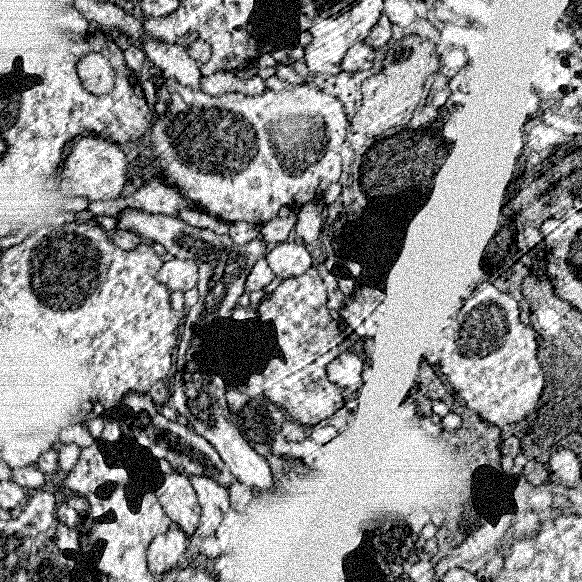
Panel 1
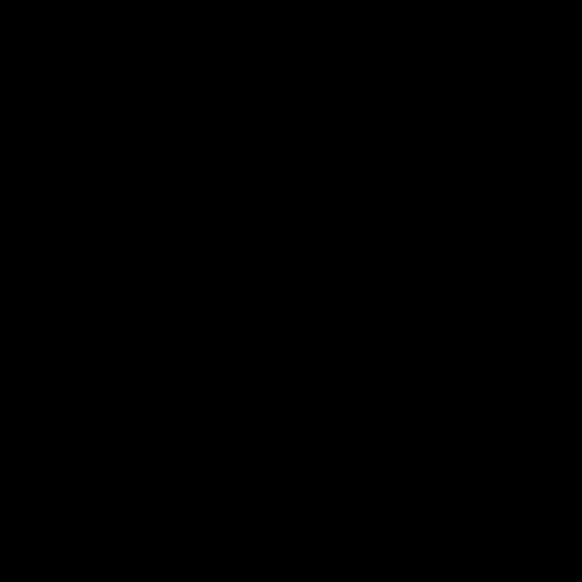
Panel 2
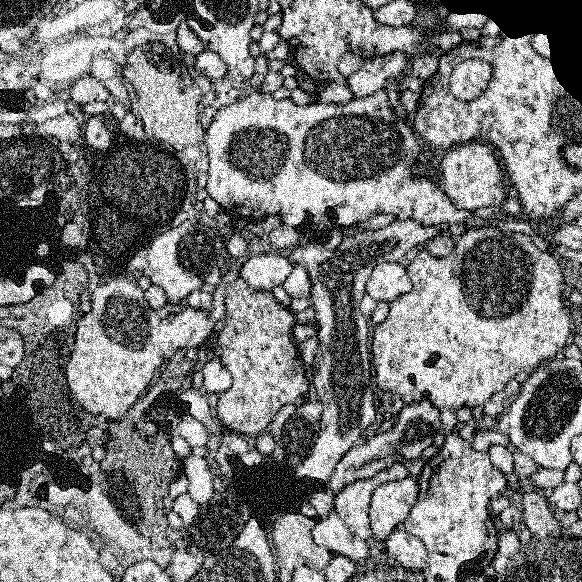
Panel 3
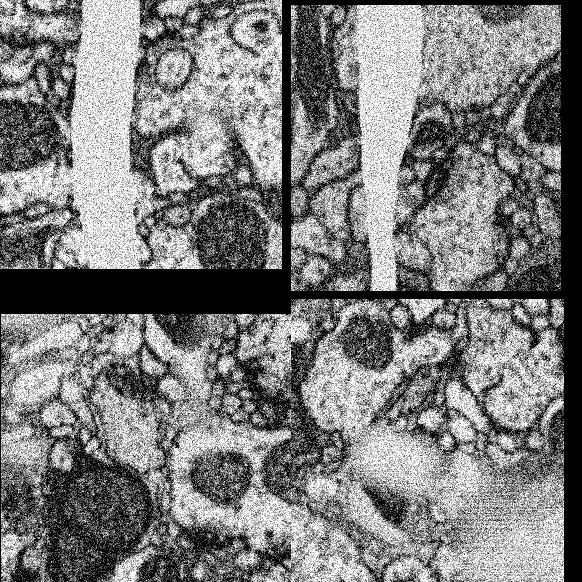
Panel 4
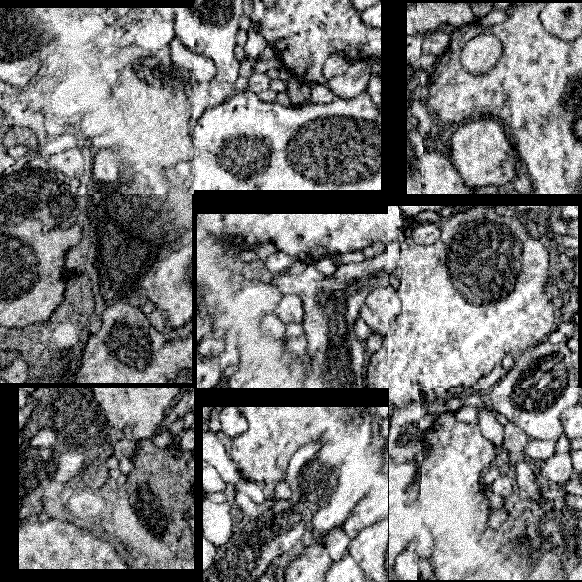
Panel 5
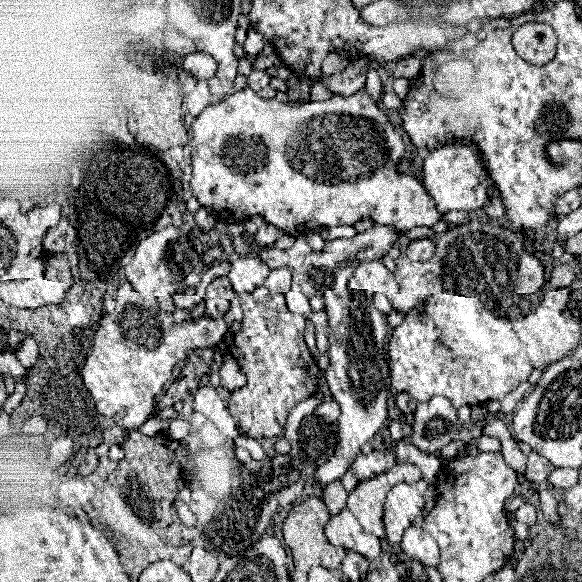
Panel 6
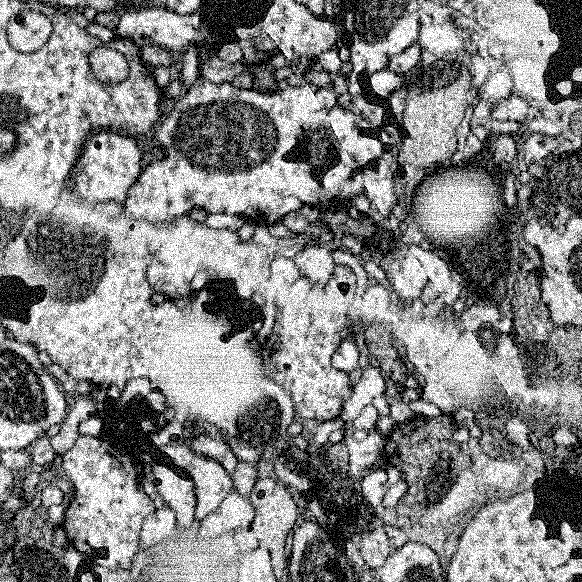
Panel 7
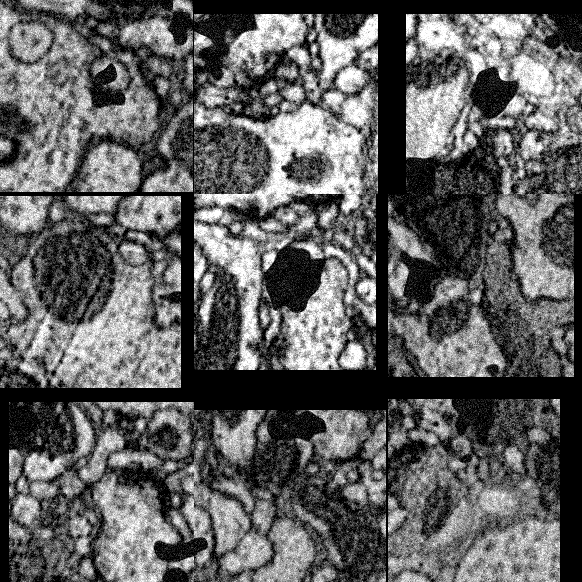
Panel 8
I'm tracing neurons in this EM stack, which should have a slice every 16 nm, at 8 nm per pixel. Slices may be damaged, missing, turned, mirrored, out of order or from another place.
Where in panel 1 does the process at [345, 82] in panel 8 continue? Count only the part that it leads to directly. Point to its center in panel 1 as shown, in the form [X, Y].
[359, 58]

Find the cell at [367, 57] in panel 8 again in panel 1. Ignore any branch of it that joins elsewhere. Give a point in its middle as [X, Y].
[378, 36]

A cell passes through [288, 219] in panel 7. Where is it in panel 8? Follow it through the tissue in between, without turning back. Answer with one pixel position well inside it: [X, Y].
[285, 215]

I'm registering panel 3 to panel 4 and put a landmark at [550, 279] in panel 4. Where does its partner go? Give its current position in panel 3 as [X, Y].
[538, 576]

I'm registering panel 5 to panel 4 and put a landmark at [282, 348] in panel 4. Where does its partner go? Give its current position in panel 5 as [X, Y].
[306, 27]

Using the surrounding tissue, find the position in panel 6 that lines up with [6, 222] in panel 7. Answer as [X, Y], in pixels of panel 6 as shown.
[540, 240]

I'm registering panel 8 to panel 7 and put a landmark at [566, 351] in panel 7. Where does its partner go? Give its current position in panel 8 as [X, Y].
[538, 322]

